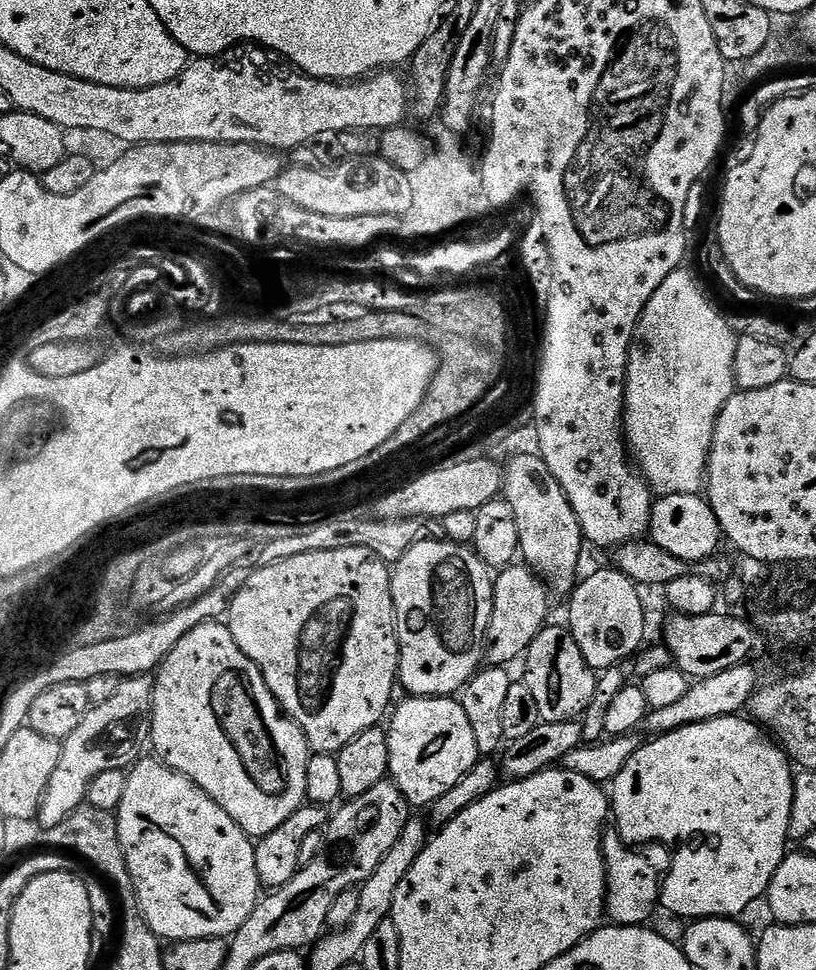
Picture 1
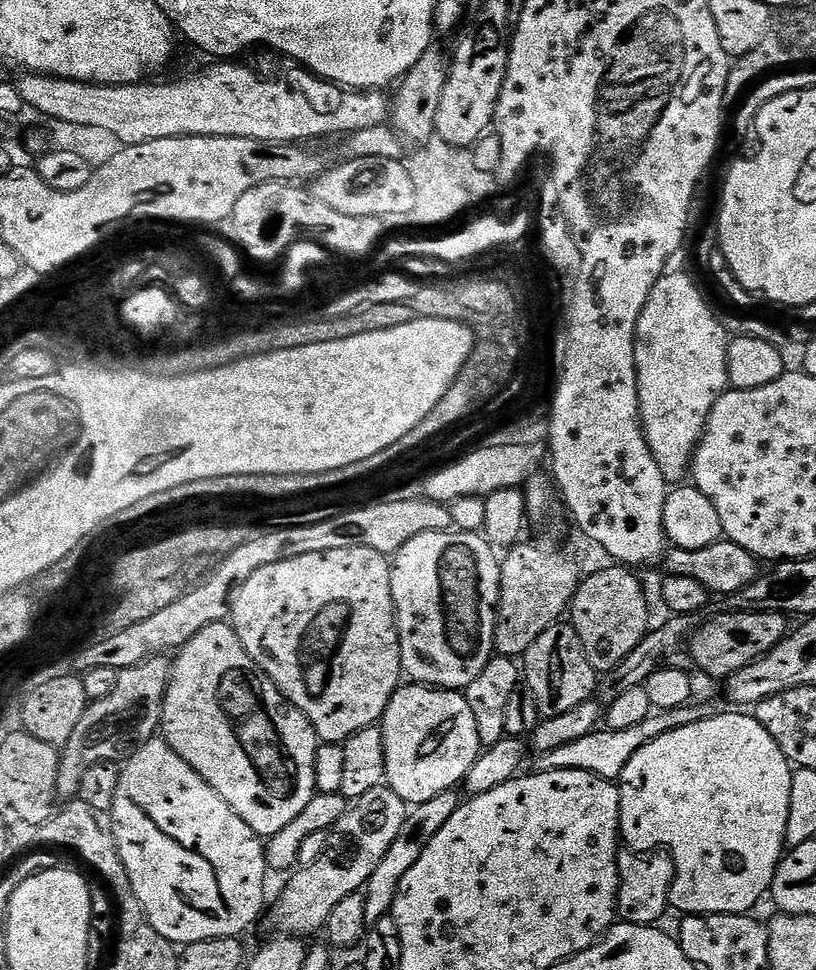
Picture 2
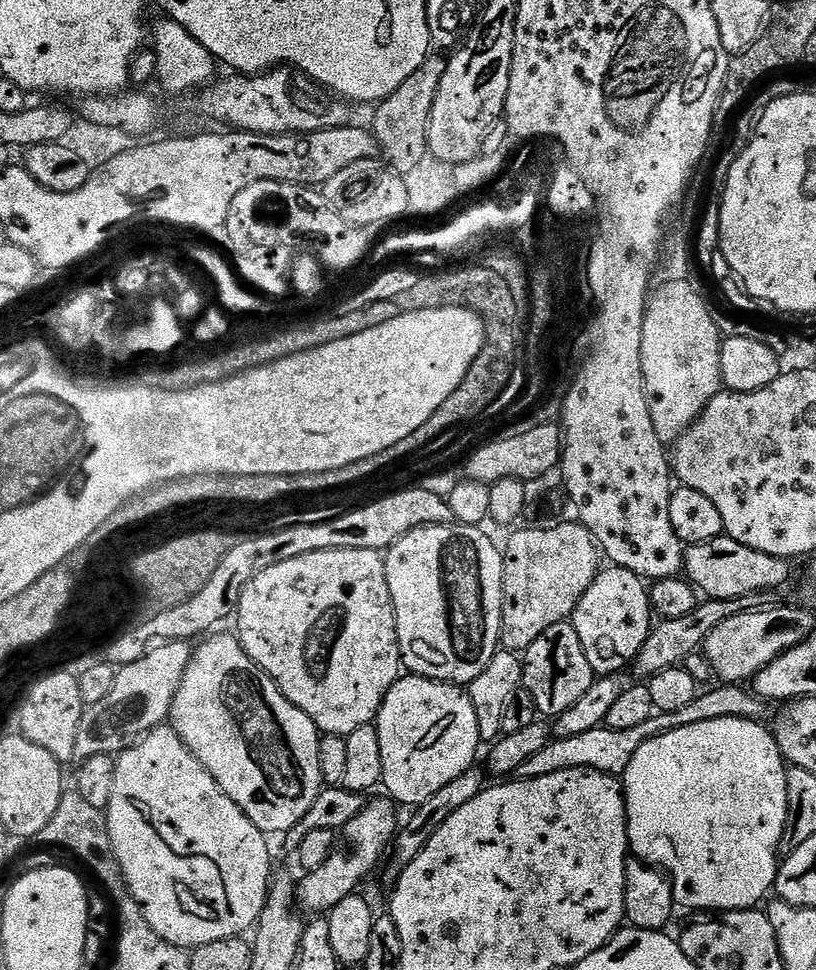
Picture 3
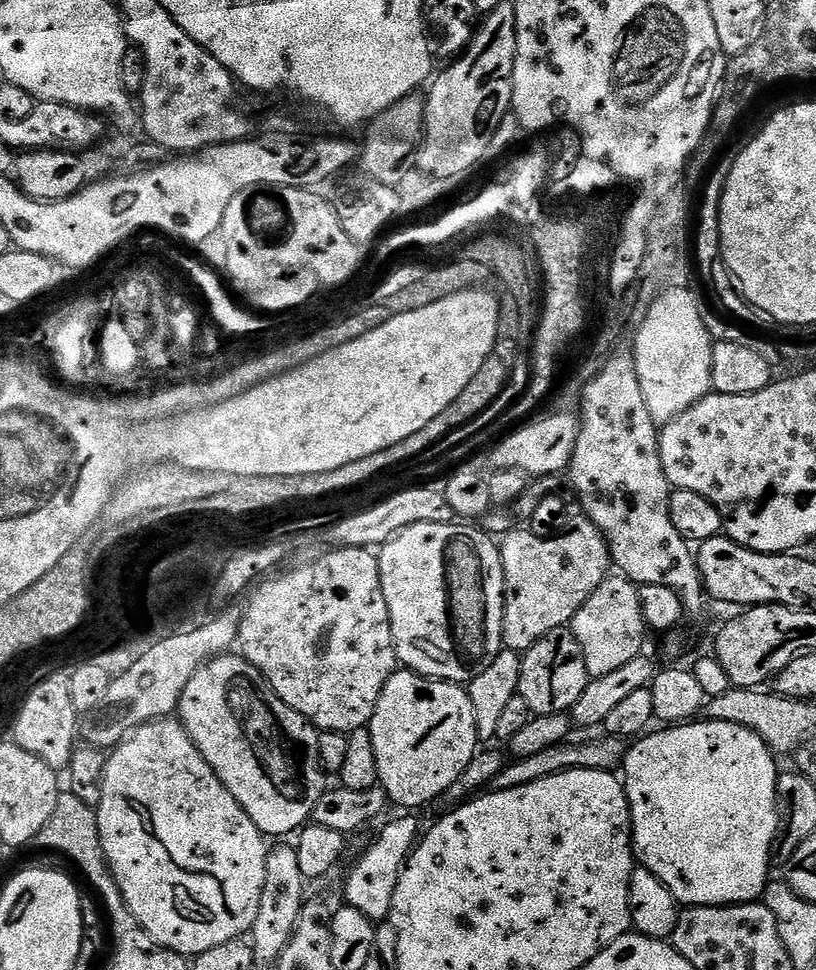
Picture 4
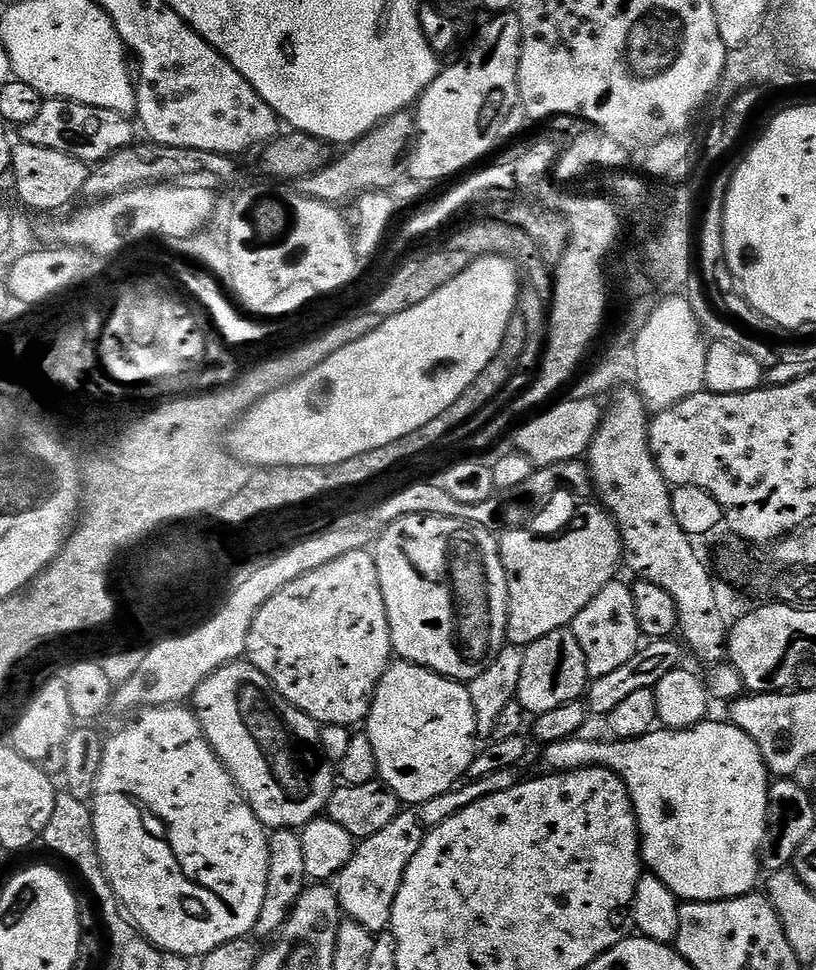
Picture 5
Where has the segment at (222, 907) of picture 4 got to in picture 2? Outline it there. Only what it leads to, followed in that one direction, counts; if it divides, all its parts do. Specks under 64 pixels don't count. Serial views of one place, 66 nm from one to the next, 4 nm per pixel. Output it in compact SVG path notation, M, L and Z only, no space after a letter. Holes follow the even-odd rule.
M163 738L147 740L145 744L139 745L123 761L118 778L118 794L114 794L114 806L110 813L112 836L116 839L116 849L122 858L122 866L126 866L126 874L130 878L130 886L154 930L162 934L174 946L193 944L194 942L206 942L210 938L226 938L227 936L239 937L260 916L264 908L264 875L269 875L270 869L264 857L265 841L256 835L226 802L214 791L201 776L196 773L190 765L174 754L172 747Z

